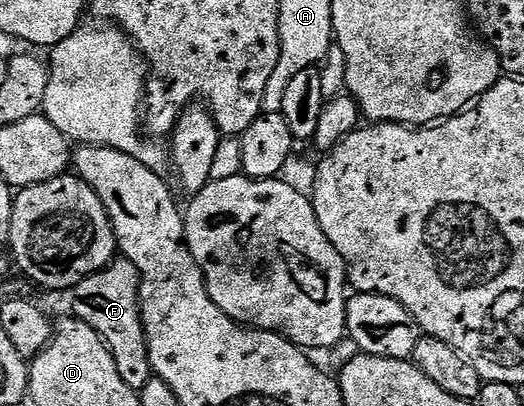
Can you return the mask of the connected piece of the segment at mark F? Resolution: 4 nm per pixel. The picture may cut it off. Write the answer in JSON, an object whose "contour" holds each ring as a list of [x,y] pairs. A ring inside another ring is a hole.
{"contour":[[[116,258],[97,274],[82,280],[71,300],[74,319],[84,320],[107,343],[107,349],[117,362],[117,374],[121,374],[125,386],[142,390],[153,378],[147,335],[143,325],[143,313],[139,298],[139,271],[133,262]]]}

